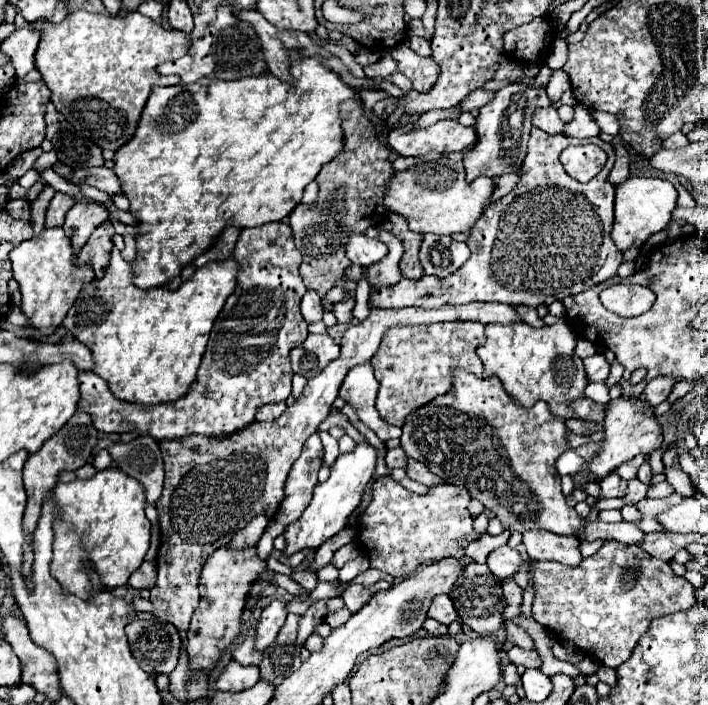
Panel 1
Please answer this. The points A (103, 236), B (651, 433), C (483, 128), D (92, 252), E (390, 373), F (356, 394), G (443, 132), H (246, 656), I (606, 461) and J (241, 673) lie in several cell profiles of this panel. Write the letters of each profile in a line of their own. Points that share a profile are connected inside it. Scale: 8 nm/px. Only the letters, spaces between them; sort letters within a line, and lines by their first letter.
A D
B I
C
E
F
G
H
J

